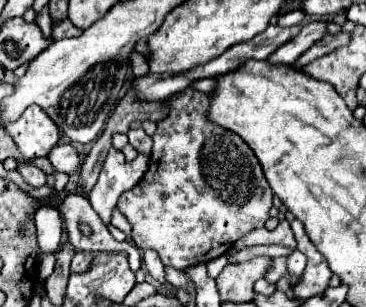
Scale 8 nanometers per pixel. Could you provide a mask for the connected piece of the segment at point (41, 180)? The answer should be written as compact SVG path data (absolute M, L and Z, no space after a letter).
M17 166L17 172L31 186L43 186L45 184L45 172L41 172L37 166Z

